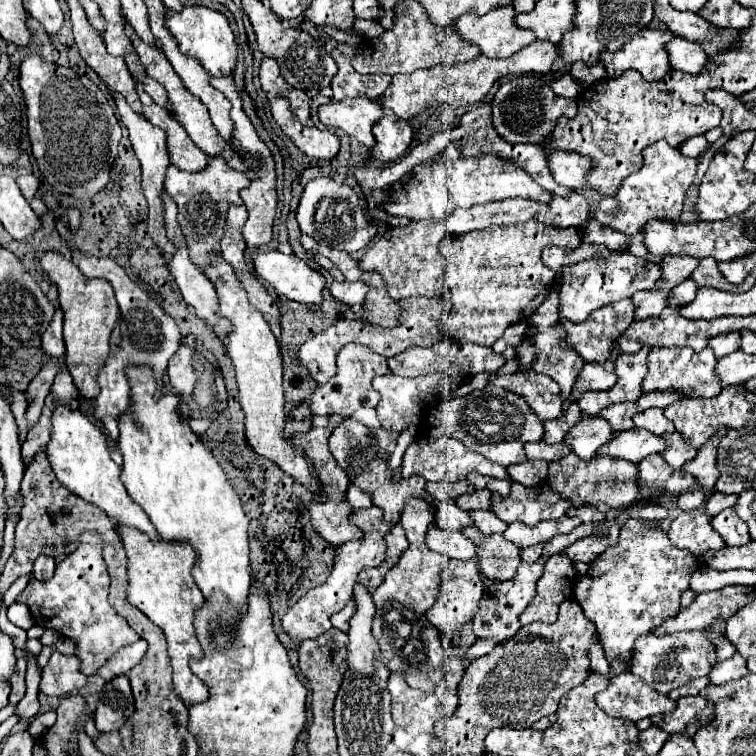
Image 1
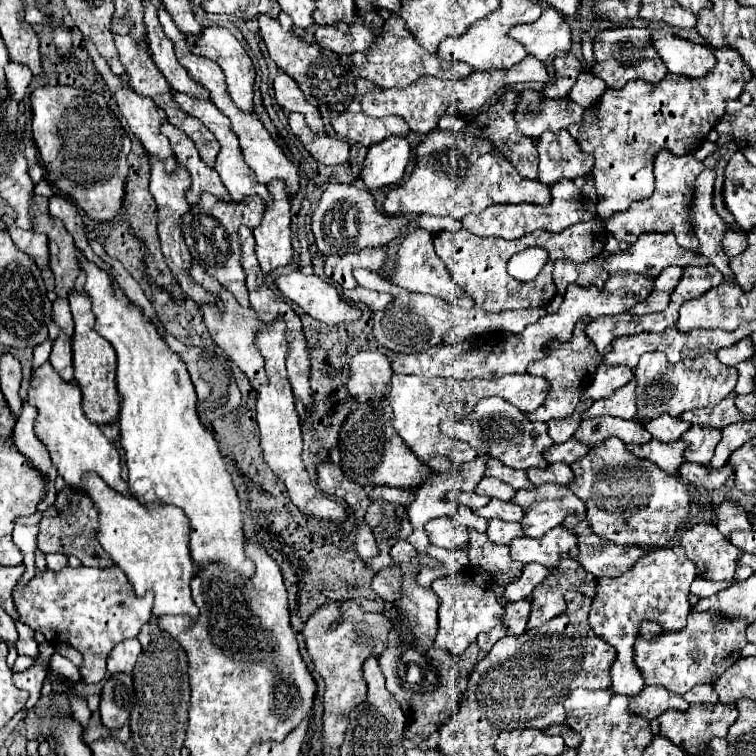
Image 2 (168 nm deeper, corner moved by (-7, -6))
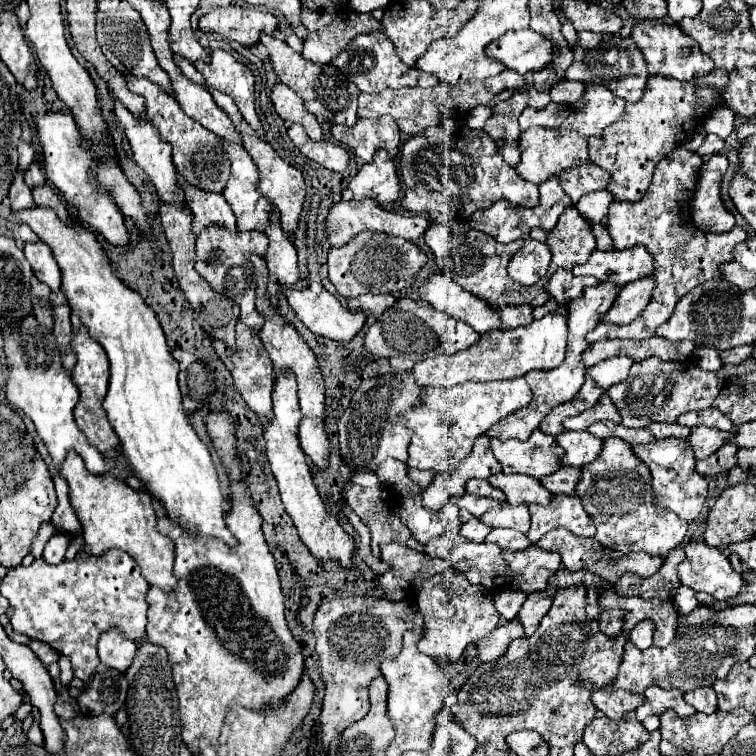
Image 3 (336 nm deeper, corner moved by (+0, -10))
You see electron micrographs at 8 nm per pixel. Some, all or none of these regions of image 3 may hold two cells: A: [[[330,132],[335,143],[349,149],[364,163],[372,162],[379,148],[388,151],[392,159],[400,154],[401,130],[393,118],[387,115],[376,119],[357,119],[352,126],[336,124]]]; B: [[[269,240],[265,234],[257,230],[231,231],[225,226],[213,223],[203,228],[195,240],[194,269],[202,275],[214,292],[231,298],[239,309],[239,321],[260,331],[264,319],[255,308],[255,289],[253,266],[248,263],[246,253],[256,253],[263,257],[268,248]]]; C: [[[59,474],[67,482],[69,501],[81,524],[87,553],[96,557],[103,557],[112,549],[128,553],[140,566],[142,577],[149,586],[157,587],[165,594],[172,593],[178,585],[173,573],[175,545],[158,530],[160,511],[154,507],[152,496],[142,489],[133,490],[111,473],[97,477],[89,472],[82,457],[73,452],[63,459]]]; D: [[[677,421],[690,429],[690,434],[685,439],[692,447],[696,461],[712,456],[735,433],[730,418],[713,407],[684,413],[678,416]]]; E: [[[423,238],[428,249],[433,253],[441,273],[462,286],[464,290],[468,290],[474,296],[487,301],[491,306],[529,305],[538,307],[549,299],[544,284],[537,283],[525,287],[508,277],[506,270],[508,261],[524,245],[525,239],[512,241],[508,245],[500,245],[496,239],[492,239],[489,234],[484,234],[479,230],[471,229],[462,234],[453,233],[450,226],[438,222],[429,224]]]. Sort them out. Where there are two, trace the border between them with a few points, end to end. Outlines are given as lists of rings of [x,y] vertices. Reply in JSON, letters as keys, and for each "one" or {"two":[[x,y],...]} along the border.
{"A":"one","B":"one","C":"one","D":{"two":[[690,429],[696,425],[707,425],[734,432]]},"E":"one"}

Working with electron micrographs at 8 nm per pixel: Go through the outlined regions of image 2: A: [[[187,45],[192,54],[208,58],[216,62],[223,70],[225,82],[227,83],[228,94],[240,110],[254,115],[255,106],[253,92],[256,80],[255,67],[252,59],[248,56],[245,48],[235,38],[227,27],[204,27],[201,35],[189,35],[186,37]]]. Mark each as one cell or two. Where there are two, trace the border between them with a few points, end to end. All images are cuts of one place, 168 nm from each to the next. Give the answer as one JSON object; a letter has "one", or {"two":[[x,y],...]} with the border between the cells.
{"A":"one"}

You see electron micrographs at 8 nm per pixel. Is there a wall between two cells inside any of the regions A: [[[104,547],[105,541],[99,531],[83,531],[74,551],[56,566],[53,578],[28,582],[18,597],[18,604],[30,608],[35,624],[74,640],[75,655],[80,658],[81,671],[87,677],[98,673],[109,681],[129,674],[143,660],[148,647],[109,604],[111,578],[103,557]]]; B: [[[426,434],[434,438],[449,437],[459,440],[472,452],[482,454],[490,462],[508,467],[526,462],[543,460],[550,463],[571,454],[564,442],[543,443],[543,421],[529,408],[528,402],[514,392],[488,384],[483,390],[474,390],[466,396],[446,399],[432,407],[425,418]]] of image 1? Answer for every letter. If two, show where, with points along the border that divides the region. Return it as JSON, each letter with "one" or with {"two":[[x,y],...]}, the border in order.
{"A":{"two":[[141,639],[121,647],[96,672]]},"B":{"two":[[541,441],[528,442],[523,447],[527,459]]}}

